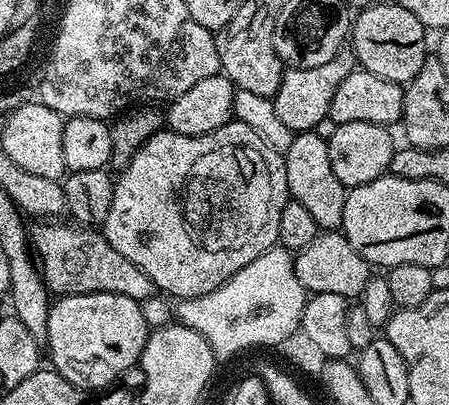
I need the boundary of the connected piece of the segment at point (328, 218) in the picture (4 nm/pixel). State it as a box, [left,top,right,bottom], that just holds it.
[284,130,348,230]

